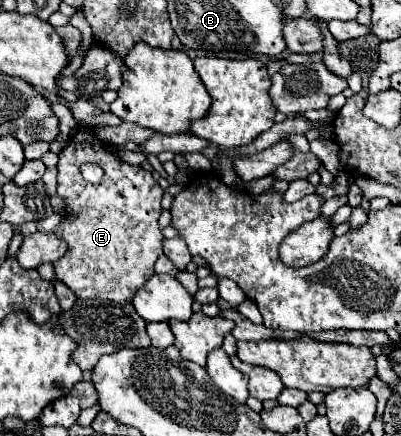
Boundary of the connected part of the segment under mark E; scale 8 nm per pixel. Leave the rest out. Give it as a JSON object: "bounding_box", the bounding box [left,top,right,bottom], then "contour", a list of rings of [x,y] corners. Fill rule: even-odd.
{"bounding_box":[53,127,163,301],"contour":[[[79,127],[69,145],[59,151],[57,193],[67,201],[67,209],[55,233],[69,243],[69,249],[53,263],[55,277],[79,299],[131,301],[131,295],[151,277],[153,263],[163,253],[163,235],[157,225],[161,185],[149,171],[121,163],[93,135],[93,129]],[[89,161],[105,169],[101,185],[91,185],[81,177],[81,165]]]}

